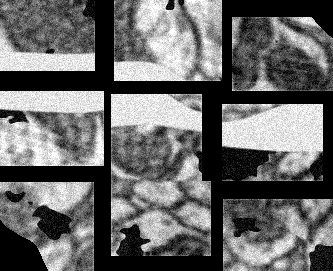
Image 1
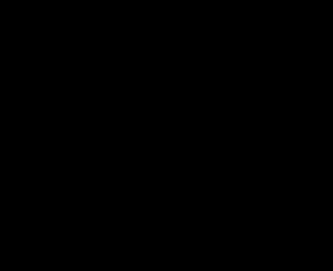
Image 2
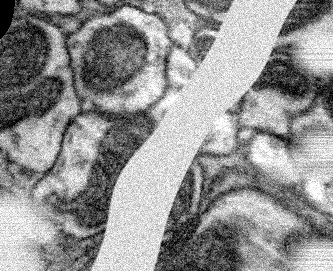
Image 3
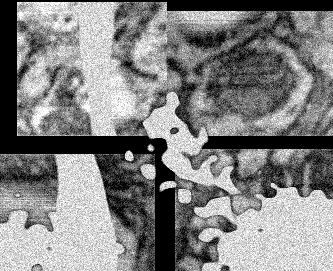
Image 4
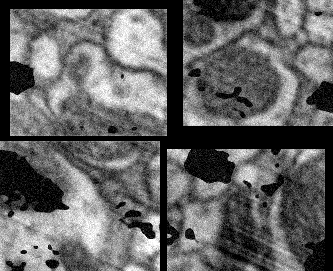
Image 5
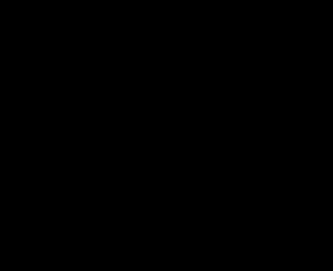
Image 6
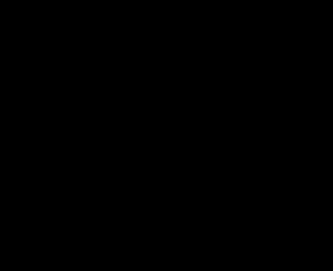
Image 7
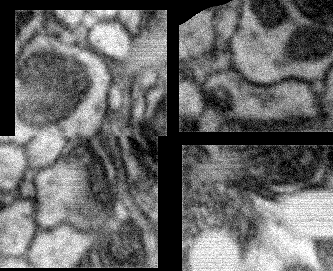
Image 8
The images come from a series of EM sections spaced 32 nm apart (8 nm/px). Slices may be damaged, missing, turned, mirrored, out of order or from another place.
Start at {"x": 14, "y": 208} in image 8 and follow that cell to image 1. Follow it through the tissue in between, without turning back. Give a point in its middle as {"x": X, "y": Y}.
{"x": 116, "y": 210}

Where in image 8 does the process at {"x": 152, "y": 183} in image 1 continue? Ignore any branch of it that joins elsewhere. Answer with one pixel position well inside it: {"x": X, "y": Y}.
{"x": 6, "y": 164}

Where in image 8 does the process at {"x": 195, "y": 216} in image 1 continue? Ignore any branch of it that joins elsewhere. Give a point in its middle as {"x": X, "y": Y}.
{"x": 44, "y": 150}

